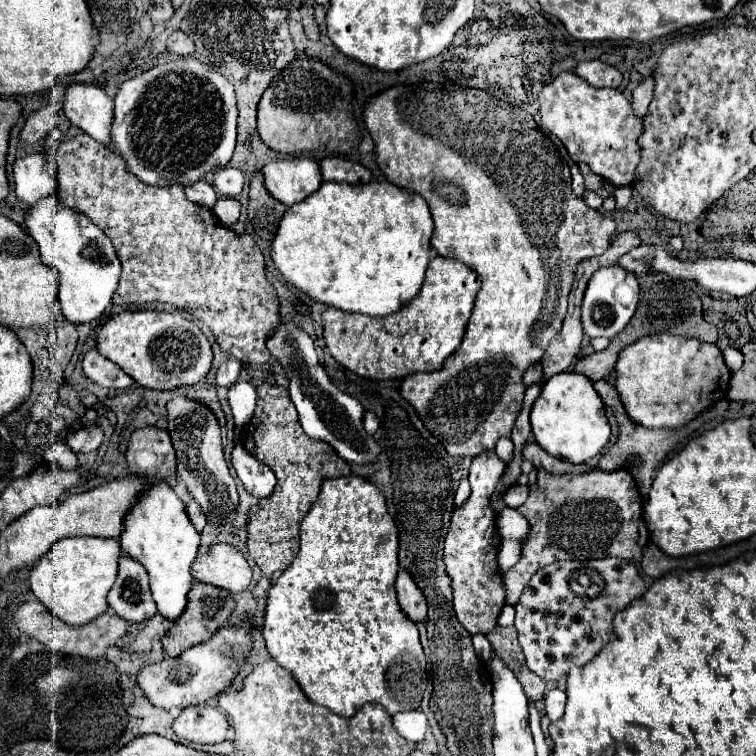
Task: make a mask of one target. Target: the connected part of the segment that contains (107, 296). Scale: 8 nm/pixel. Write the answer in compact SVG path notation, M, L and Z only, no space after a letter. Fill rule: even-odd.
M56 192L26 212L26 228L40 248L42 262L60 274L58 300L64 318L76 326L98 320L110 304L120 278L120 260L106 234L84 214L64 208ZM86 248L92 248L92 252L86 254Z

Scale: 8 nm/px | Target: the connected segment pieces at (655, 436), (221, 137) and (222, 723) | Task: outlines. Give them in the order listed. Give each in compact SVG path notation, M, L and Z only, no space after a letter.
M600 380L600 382L594 384L594 388L596 388L596 392L600 394L600 398L604 400L604 404L614 408L614 416L616 416L618 428L620 428L620 434L618 434L616 444L600 458L600 464L598 464L598 466L600 466L600 470L612 472L612 470L622 468L622 464L624 464L630 456L634 456L634 454L640 456L640 458L644 460L644 464L642 464L640 468L636 468L636 480L638 480L638 484L640 484L640 494L642 494L642 496L646 496L646 494L648 494L648 488L650 488L650 476L644 476L644 474L654 472L654 468L656 468L660 462L664 462L664 458L666 458L668 452L672 452L674 448L686 444L686 436L690 436L690 432L694 432L696 428L700 428L700 422L704 422L704 420L716 420L716 418L720 418L720 416L724 416L724 412L726 412L726 408L728 408L728 400L722 398L722 400L718 400L716 404L712 404L706 412L702 412L696 420L692 420L690 424L686 424L686 426L680 428L680 430L648 430L648 428L642 428L640 424L636 424L636 422L632 422L632 420L628 418L628 414L626 414L624 406L622 406L622 402L620 402L618 392L616 392L614 386L610 386L606 380Z
M184 56L158 64L120 84L114 96L112 142L126 162L128 172L140 182L152 186L188 186L202 180L206 172L216 172L230 162L236 146L236 118L238 110L232 84L220 72L210 70L196 58Z
M188 706L174 720L174 732L192 744L220 744L228 738L228 720L216 706Z

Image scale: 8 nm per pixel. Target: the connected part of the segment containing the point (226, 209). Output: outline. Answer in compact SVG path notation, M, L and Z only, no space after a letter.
M220 198L214 206L214 214L222 226L230 228L240 218L240 202L234 198Z

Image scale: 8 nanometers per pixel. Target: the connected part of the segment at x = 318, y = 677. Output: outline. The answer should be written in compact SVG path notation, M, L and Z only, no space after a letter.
M362 476L326 478L322 488L320 488L318 500L314 502L312 510L308 512L308 516L300 524L300 552L296 554L294 562L282 572L282 576L276 580L276 584L268 592L262 634L264 634L266 648L268 648L270 656L280 666L284 666L286 670L292 672L292 676L296 678L296 682L300 684L304 694L314 704L320 704L320 706L324 706L324 708L328 708L334 714L340 714L344 718L354 716L366 702L382 704L386 708L386 712L392 714L392 716L396 712L418 710L420 702L422 702L422 696L426 692L426 654L424 654L424 648L420 644L418 626L412 620L408 620L408 616L404 616L404 612L402 612L402 608L398 604L398 598L396 598L396 574L398 574L396 548L398 548L396 520L392 520L392 516L388 512L384 494L370 480L362 478Z

